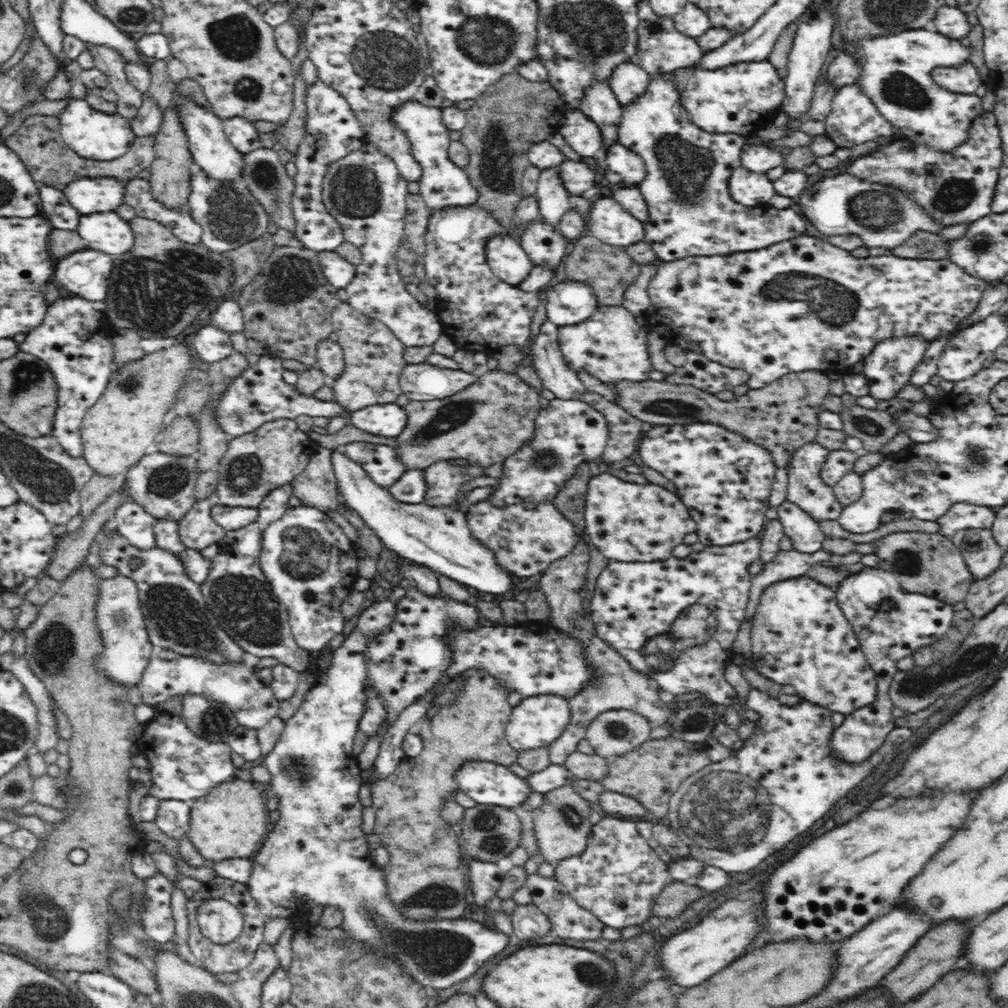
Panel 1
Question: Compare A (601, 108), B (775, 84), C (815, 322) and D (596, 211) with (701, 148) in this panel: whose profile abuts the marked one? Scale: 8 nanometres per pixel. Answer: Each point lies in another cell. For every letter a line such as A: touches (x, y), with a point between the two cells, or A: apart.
A: touches (619, 124)
B: touches (688, 112)
C: touches (732, 252)
D: touches (644, 231)

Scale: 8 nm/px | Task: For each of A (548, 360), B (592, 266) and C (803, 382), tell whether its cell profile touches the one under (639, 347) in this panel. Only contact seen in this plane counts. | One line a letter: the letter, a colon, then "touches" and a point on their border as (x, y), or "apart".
A: touches (562, 353)
B: touches (610, 305)
C: touches (625, 380)

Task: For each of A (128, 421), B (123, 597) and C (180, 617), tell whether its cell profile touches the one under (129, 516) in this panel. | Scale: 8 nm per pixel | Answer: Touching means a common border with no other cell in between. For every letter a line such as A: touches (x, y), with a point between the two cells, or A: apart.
A: apart
B: apart
C: touches (131, 544)

